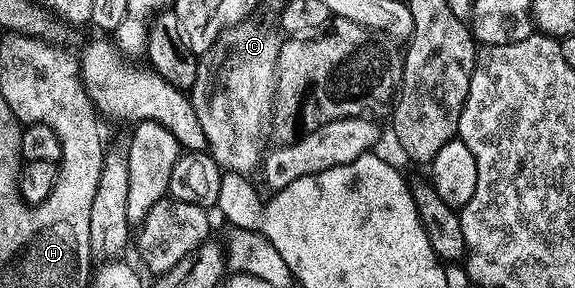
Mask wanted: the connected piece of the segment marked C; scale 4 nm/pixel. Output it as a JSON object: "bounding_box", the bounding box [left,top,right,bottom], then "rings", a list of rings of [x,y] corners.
{"bounding_box":[190,19,282,175],"rings":[[[245,19],[223,29],[214,43],[198,57],[198,75],[190,90],[194,111],[206,135],[207,152],[219,163],[224,173],[252,175],[261,168],[266,144],[264,136],[272,129],[272,111],[276,108],[276,64],[282,44],[280,26],[275,20]]]}

